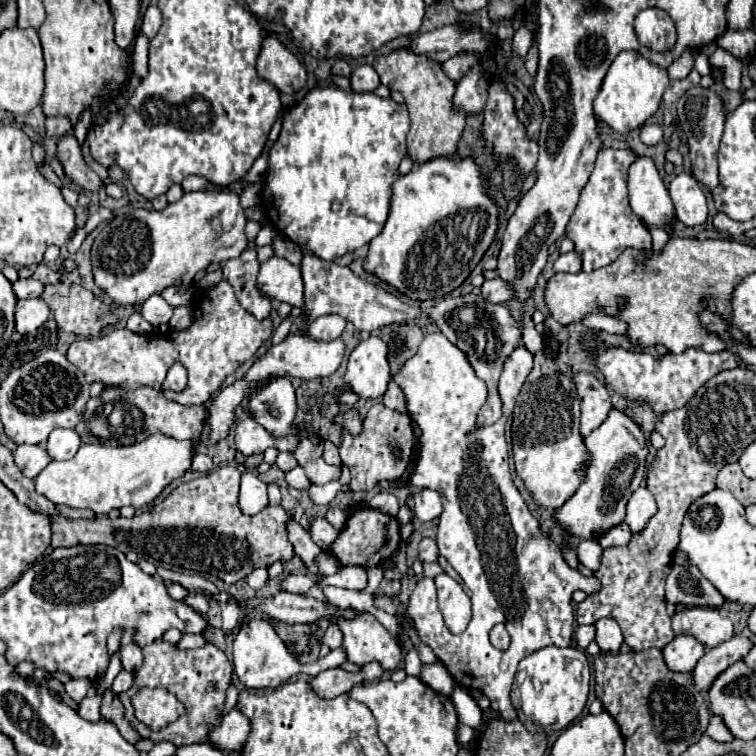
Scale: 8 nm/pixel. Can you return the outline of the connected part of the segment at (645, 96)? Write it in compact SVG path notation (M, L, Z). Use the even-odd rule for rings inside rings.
M623 51L611 63L601 89L593 99L593 113L599 121L609 125L609 129L625 135L641 127L649 117L653 117L653 113L659 109L667 85L669 85L669 75L665 69L649 63L643 55L637 55L635 51Z

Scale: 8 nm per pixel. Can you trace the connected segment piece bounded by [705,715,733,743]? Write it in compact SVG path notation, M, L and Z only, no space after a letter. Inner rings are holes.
M711 715L709 727L707 727L705 733L707 733L709 737L713 737L715 741L719 741L719 743L725 743L725 741L731 741L731 739L733 739L731 731L725 727L725 723L719 719L719 715Z

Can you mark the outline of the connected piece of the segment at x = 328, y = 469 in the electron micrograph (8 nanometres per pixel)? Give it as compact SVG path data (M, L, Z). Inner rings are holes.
M309 435L299 439L295 447L295 459L303 467L305 475L315 485L325 485L341 477L341 465L329 465L323 459L323 439Z

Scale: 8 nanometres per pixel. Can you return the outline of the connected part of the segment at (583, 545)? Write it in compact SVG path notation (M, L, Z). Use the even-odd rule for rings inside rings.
M581 541L579 543L579 549L577 549L577 555L579 555L579 561L589 567L591 571L597 571L597 567L601 565L601 551L603 547L597 543L597 541Z

